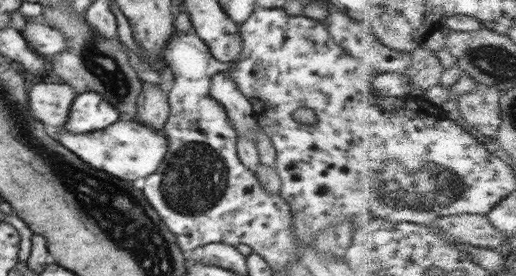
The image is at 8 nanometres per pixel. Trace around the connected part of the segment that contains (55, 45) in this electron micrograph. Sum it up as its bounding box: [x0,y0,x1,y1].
[20,19,65,55]

